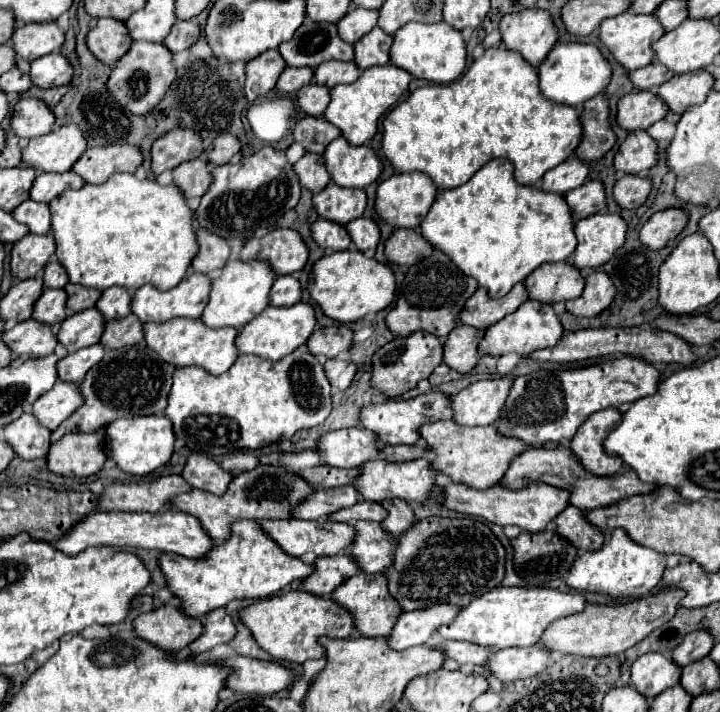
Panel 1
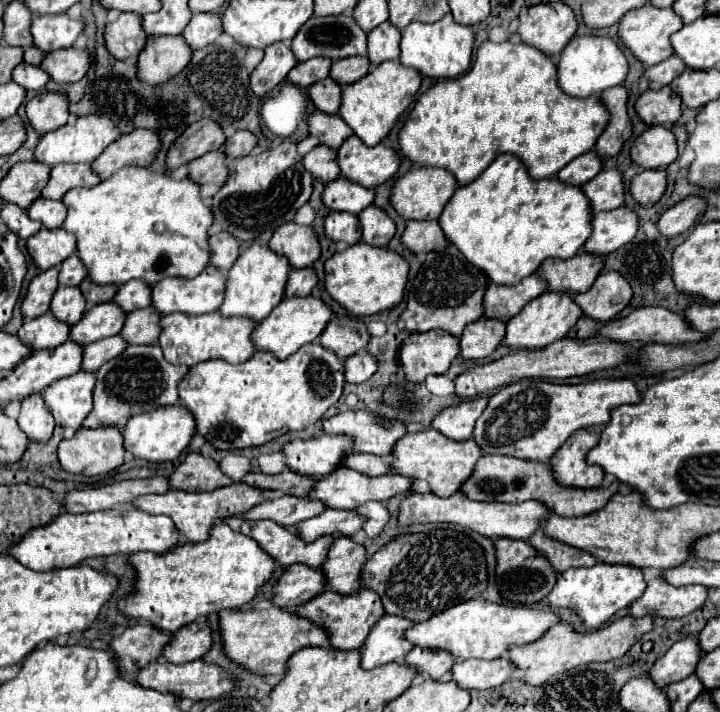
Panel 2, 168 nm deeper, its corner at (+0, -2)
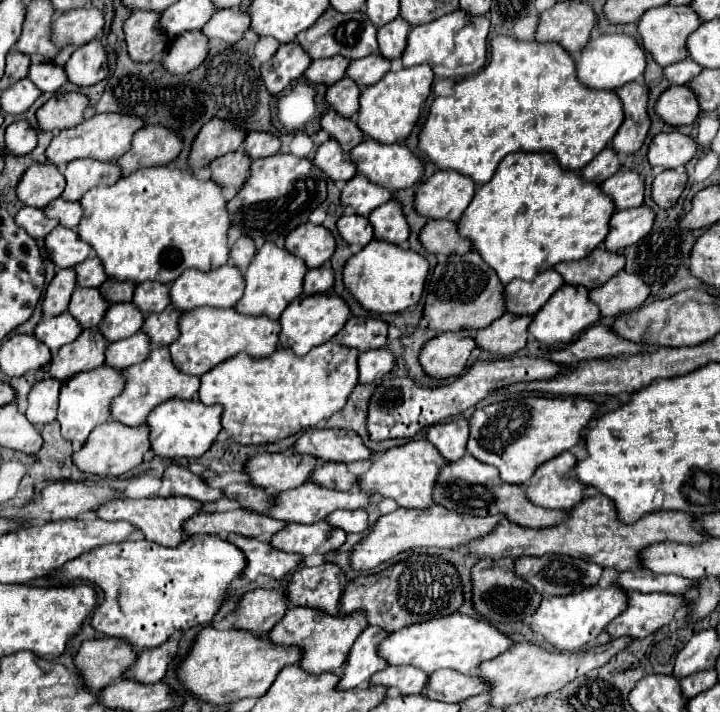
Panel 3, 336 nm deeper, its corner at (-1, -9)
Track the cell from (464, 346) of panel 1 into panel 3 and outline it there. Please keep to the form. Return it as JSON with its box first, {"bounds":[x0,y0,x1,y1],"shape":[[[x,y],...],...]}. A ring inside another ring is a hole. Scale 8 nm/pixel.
{"bounds":[476,312,532,356],"shape":[[[506,312],[488,328],[476,332],[476,346],[488,354],[512,356],[526,346],[526,328],[530,320],[532,316],[514,316]]]}

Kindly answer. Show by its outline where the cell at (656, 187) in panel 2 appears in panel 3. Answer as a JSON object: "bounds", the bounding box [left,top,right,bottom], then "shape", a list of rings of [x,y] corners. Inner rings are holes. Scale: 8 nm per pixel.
{"bounds":[652,170,686,208],"shape":[[[664,170],[654,176],[652,182],[652,200],[660,208],[672,208],[686,186],[686,172],[684,170]]]}

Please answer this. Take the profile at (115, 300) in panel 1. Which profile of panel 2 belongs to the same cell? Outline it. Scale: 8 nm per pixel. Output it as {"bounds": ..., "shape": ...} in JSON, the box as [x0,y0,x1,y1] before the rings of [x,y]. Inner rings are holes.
{"bounds":[113,281,151,313],"shape":[[[129,281],[119,287],[117,297],[113,301],[117,305],[121,305],[127,313],[133,309],[149,307],[151,305],[151,287],[145,281]]]}

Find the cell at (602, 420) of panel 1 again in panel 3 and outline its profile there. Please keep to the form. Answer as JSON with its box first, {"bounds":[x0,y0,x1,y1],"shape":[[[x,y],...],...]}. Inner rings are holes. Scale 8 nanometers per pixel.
{"bounds":[526,452,586,508],"shape":[[[562,452],[538,466],[526,486],[528,500],[544,508],[572,508],[582,502],[586,484],[580,480],[566,480],[566,472],[570,472],[576,462],[578,458],[572,452]]]}

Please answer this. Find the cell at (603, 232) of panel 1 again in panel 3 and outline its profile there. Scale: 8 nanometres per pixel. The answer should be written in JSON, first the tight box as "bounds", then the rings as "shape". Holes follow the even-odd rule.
{"bounds":[602,206,654,252],"shape":[[[646,206],[618,210],[610,218],[610,232],[602,246],[608,252],[622,252],[630,244],[644,238],[654,224],[654,212]]]}

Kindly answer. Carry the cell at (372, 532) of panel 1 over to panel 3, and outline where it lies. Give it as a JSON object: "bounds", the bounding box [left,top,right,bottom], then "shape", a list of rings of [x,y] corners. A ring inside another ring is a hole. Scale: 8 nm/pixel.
{"bounds":[286,562,346,614],"shape":[[[322,562],[320,566],[302,566],[294,572],[292,582],[286,586],[286,594],[292,604],[326,610],[338,614],[338,600],[346,586],[346,574],[334,562]]]}

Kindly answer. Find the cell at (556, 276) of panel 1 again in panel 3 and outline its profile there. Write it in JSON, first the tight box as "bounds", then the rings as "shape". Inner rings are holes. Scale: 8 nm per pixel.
{"bounds":[552,248,624,290],"shape":[[[596,248],[594,252],[590,252],[590,256],[576,262],[556,264],[552,270],[556,270],[564,278],[564,284],[584,286],[592,290],[606,284],[622,268],[624,268],[622,254],[612,254],[604,248]]]}

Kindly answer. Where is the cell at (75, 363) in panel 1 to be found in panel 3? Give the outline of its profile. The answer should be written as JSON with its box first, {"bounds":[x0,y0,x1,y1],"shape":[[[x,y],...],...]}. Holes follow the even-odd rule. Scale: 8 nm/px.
{"bounds":[106,332,150,370],"shape":[[[138,332],[130,338],[110,342],[106,346],[106,364],[122,370],[142,362],[148,356],[148,352],[150,352],[150,340],[142,332]]]}

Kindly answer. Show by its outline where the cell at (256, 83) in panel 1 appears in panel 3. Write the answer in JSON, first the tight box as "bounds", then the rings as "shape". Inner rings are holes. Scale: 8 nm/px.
{"bounds":[262,42,310,96],"shape":[[[298,42],[280,44],[276,54],[262,64],[262,80],[266,90],[270,90],[270,96],[278,96],[284,88],[298,80],[310,62],[310,56],[300,48]]]}

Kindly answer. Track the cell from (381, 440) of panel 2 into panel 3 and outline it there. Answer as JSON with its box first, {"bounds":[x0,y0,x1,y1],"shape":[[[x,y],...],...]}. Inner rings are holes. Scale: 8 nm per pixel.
{"bounds":[294,428,372,462],"shape":[[[330,428],[330,430],[306,430],[294,444],[296,452],[310,454],[324,462],[358,462],[370,460],[372,452],[354,430]]]}

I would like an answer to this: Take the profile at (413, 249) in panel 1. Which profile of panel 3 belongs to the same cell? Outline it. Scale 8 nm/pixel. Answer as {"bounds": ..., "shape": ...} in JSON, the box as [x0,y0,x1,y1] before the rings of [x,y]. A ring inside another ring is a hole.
{"bounds":[418,220,472,254],"shape":[[[430,220],[420,230],[418,240],[430,254],[466,254],[472,248],[470,240],[456,232],[456,222],[448,220]]]}

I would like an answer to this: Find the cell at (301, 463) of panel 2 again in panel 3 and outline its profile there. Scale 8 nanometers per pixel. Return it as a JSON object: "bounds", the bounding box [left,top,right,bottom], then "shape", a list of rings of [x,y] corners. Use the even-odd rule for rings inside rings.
{"bounds":[246,452,318,492],"shape":[[[266,452],[254,456],[248,462],[246,472],[250,474],[252,484],[282,492],[308,482],[310,472],[314,472],[318,464],[318,460],[310,456],[298,456],[298,452]]]}

